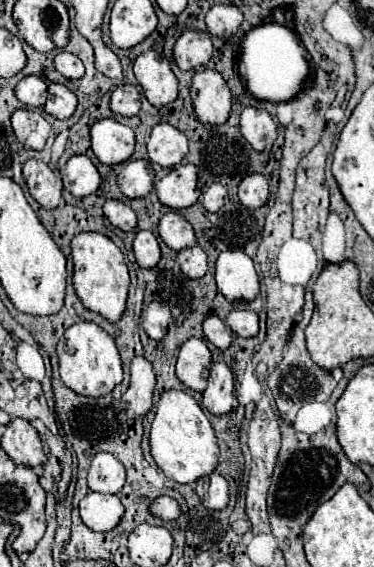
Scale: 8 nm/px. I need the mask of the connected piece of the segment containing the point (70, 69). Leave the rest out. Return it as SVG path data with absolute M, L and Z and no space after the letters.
M60 52L60 54L54 58L54 66L56 66L56 70L58 70L62 76L66 76L66 78L70 78L70 80L84 76L84 64L80 62L78 56L74 56L74 54L70 54L70 52Z

